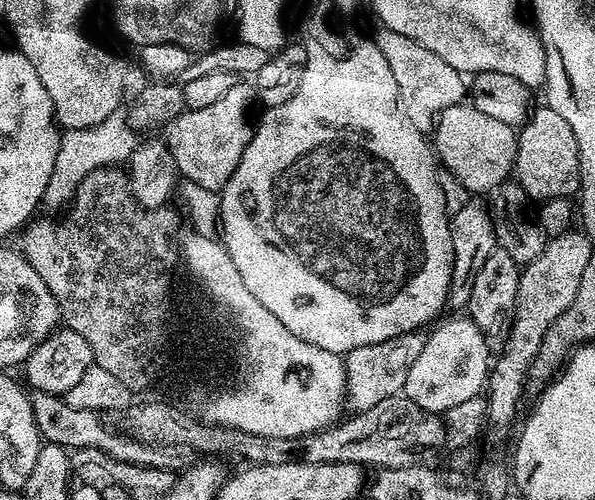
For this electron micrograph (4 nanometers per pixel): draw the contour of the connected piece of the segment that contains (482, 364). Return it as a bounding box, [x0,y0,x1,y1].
[403,317,489,413]

